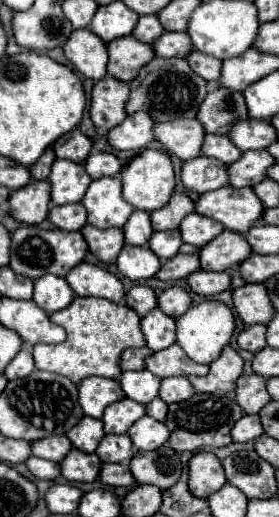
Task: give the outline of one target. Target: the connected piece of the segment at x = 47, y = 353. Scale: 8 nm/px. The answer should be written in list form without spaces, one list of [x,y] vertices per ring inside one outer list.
[[[75,296],[73,302],[53,312],[51,322],[65,328],[67,340],[61,344],[35,344],[33,358],[35,368],[61,374],[69,378],[73,384],[79,384],[87,376],[107,376],[117,378],[119,370],[119,356],[125,348],[143,348],[145,336],[139,326],[139,314],[133,312],[125,304],[113,304],[103,298],[79,298]]]

